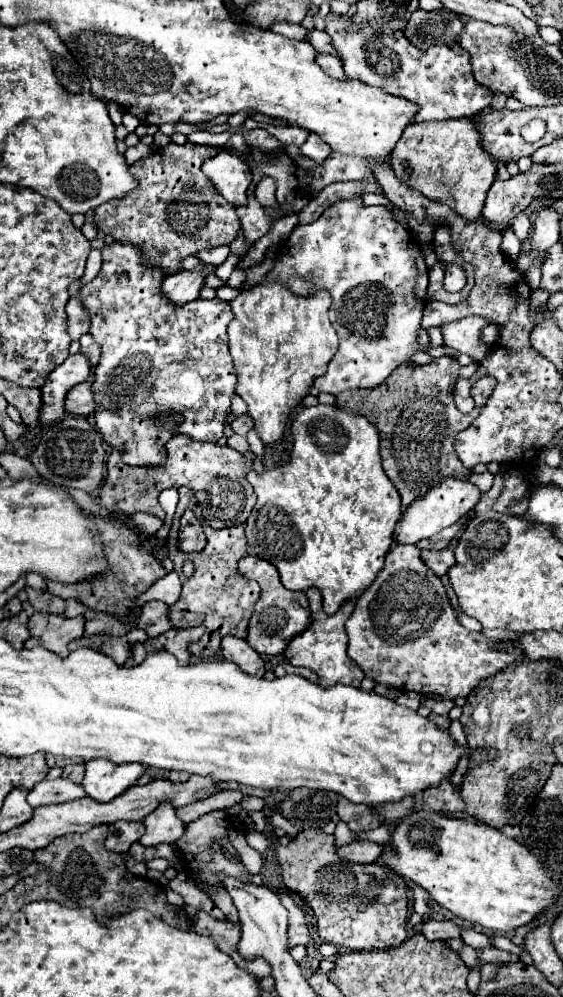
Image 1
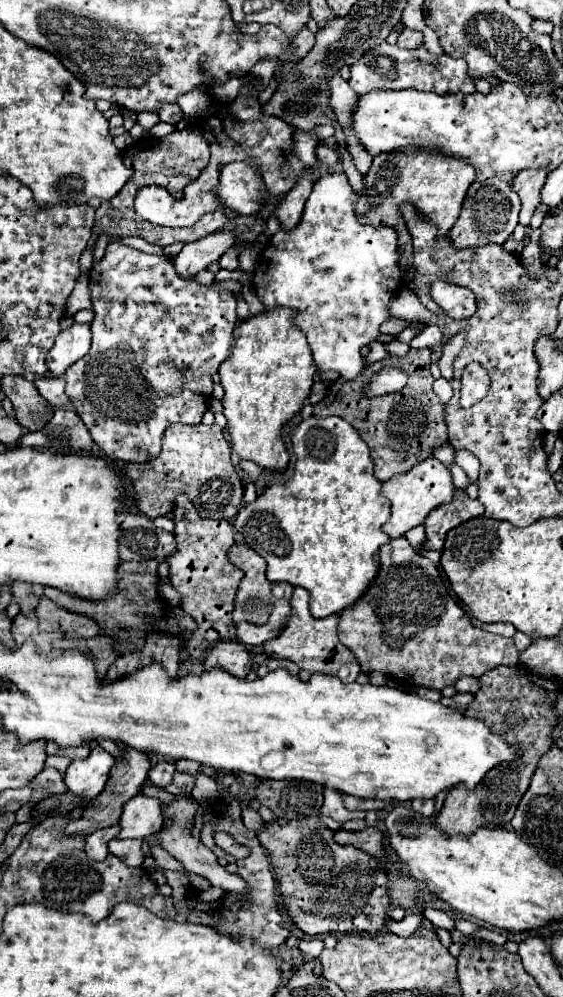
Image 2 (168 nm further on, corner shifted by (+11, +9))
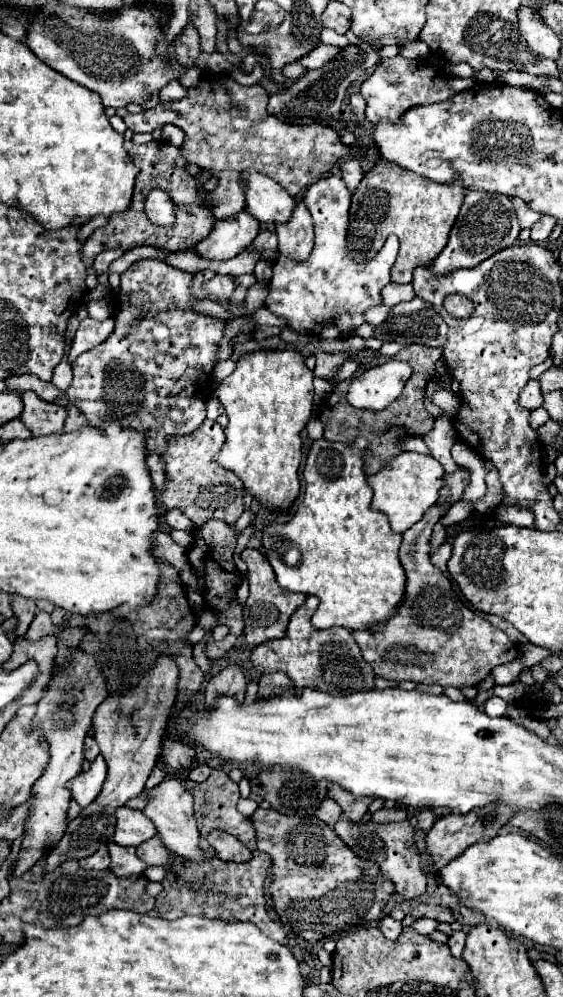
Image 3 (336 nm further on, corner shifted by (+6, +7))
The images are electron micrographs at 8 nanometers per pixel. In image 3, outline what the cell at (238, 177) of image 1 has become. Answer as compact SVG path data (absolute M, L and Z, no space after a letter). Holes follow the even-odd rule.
M247 171L243 175L247 191L247 211L257 217L261 223L285 223L289 221L293 209L297 207L297 199L291 197L281 185L277 185L273 179L257 173Z

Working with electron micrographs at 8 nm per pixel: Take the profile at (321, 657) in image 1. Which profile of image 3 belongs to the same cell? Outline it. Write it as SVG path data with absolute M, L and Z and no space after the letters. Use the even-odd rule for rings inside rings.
M307 597L307 601L291 615L287 633L279 641L267 641L253 649L251 663L259 673L283 671L291 677L295 695L301 695L301 689L327 691L331 695L349 695L357 691L371 691L375 687L375 673L371 665L361 657L361 649L353 639L351 631L343 627L333 627L319 631L311 625L311 615L317 609L319 599Z

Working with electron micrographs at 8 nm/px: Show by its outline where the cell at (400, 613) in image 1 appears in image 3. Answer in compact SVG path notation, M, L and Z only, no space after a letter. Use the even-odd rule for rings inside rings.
M453 503L433 505L433 509L429 509L429 513L425 513L425 517L417 525L413 525L403 533L403 545L401 545L399 557L407 573L407 591L397 615L389 619L389 623L383 627L373 627L369 631L353 631L353 637L357 639L365 661L383 679L413 681L413 683L427 683L427 685L437 683L443 687L457 687L457 689L475 687L497 665L509 663L517 657L517 647L509 641L509 637L501 629L493 627L489 621L475 615L471 609L467 609L465 603L453 591L451 581L429 561L429 537L433 533L435 523L449 511L451 505Z

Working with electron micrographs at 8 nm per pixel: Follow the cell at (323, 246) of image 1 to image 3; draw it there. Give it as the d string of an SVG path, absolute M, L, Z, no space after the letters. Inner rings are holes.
M337 175L325 177L313 183L305 195L303 203L313 215L315 223L315 247L311 257L305 263L295 263L283 255L273 263L271 291L265 299L267 309L275 315L285 317L287 325L295 331L307 331L311 337L335 339L339 335L351 335L361 323L365 323L363 313L371 305L381 305L381 289L391 283L389 271L395 263L399 241L395 235L389 235L383 249L375 259L367 263L355 263L347 253L347 225L349 225L349 205L351 193L345 187L345 181Z

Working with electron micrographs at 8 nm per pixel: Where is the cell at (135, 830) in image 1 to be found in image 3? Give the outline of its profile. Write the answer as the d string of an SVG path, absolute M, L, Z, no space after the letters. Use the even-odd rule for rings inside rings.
M101 845L101 849L95 855L85 857L79 863L81 863L83 869L95 869L95 871L107 869L109 867L109 851L107 851L107 845Z

